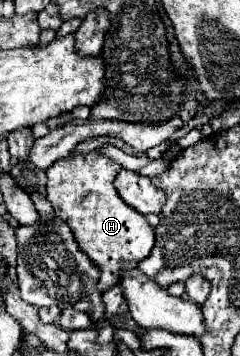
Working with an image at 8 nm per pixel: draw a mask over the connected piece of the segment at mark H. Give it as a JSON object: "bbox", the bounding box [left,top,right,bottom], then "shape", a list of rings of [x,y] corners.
{"bbox":[46,152,154,290],"shape":[[[96,152],[62,158],[46,170],[48,202],[56,216],[70,226],[78,248],[100,270],[102,276],[98,280],[98,290],[108,290],[120,282],[122,272],[136,268],[154,246],[154,228],[148,224],[146,216],[130,208],[114,190],[112,182],[118,170],[120,164]]]}

